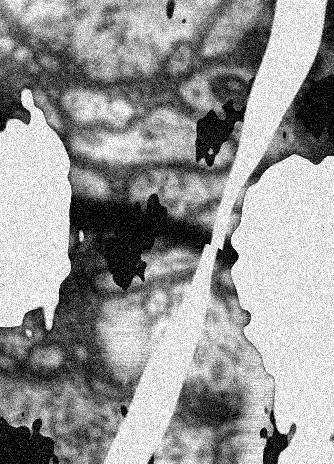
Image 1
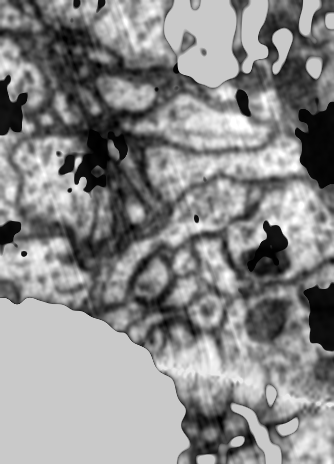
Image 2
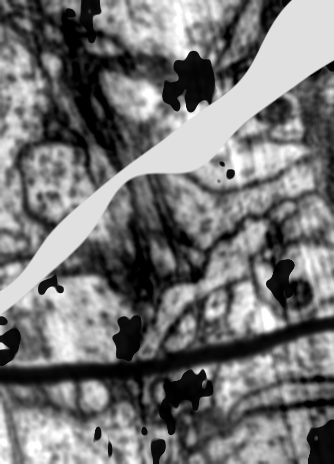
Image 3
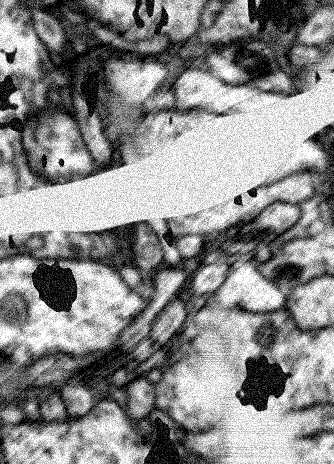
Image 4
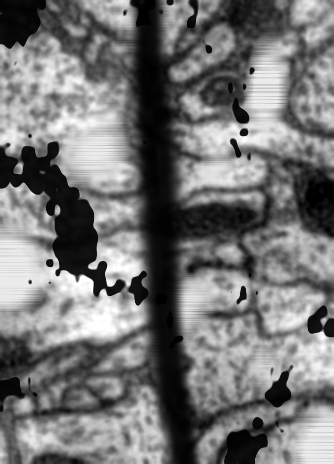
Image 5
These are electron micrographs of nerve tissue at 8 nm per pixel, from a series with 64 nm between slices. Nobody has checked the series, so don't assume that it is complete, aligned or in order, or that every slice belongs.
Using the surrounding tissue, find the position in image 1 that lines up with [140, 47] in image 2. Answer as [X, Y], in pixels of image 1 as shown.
[117, 57]

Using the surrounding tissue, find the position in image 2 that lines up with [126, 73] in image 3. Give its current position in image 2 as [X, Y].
[129, 79]

